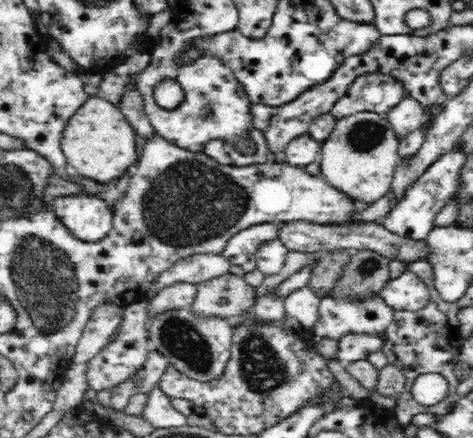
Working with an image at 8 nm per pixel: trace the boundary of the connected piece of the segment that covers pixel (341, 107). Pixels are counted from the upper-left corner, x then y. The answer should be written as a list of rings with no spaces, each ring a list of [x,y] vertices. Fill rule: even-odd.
[[[366,72],[354,78],[354,82],[347,87],[346,94],[335,102],[329,113],[336,121],[359,112],[386,115],[407,95],[403,82],[393,76]]]

